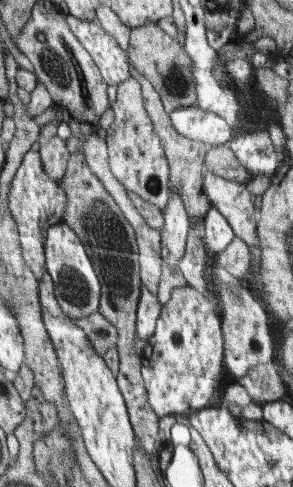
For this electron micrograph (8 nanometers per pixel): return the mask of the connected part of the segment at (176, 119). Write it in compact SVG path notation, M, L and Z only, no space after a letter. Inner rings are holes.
M197 105L174 110L170 119L179 134L211 147L227 145L234 134L222 117Z

